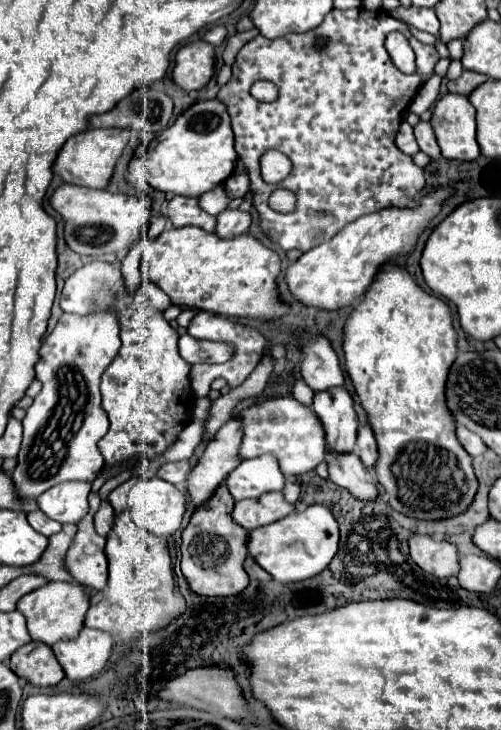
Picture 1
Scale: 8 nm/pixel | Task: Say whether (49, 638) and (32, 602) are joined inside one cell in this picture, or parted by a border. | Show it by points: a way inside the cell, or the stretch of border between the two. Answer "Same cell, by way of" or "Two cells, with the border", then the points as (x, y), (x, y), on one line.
Same cell, by way of (32, 620)

